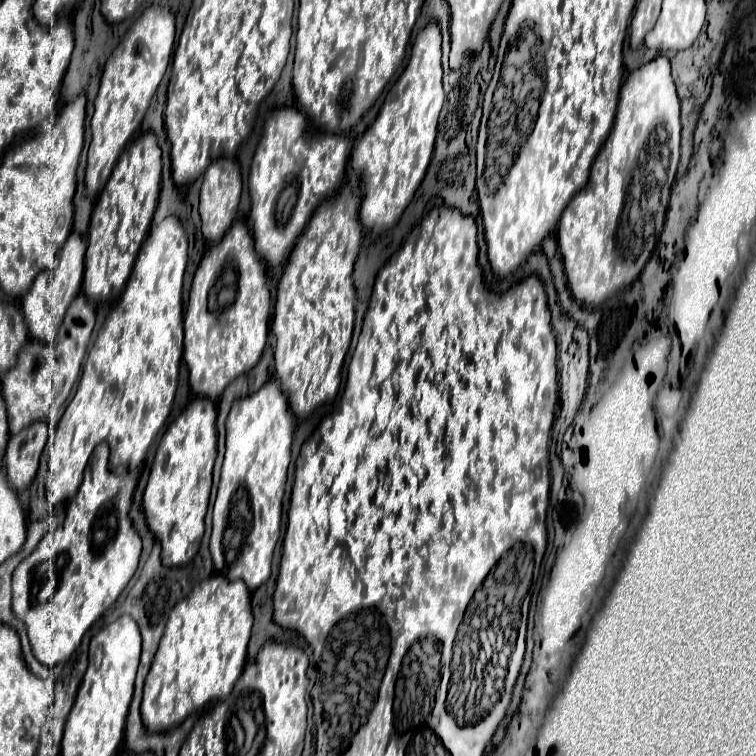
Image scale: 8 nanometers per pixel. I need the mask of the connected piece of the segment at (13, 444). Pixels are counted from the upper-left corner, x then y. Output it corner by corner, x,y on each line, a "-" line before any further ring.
34,421
34,425
28,425
28,429
22,429
18,435
10,437
4,463
8,469
8,479
14,485
14,489
24,491
32,483
48,435
50,435
48,423

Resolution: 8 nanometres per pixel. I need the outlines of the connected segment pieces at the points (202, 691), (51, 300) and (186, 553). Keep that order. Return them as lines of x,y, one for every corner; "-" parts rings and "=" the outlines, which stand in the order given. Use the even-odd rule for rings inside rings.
212,575
182,597
168,615
164,635
144,681
140,711
146,729
162,733
180,725
192,711
228,697
246,663
250,629
250,593
242,581
=
72,231
68,235
68,241
58,253
58,267
52,271
40,271
28,293
22,295
22,313
26,319
26,325
30,329
30,335
42,341
54,341
60,321
72,301
72,297
78,293
84,273
84,253
86,253
86,241
78,231
=
200,397
166,429
154,457
142,507
150,531
162,545
164,565
186,565
196,555
204,535
204,515
216,461
216,403

